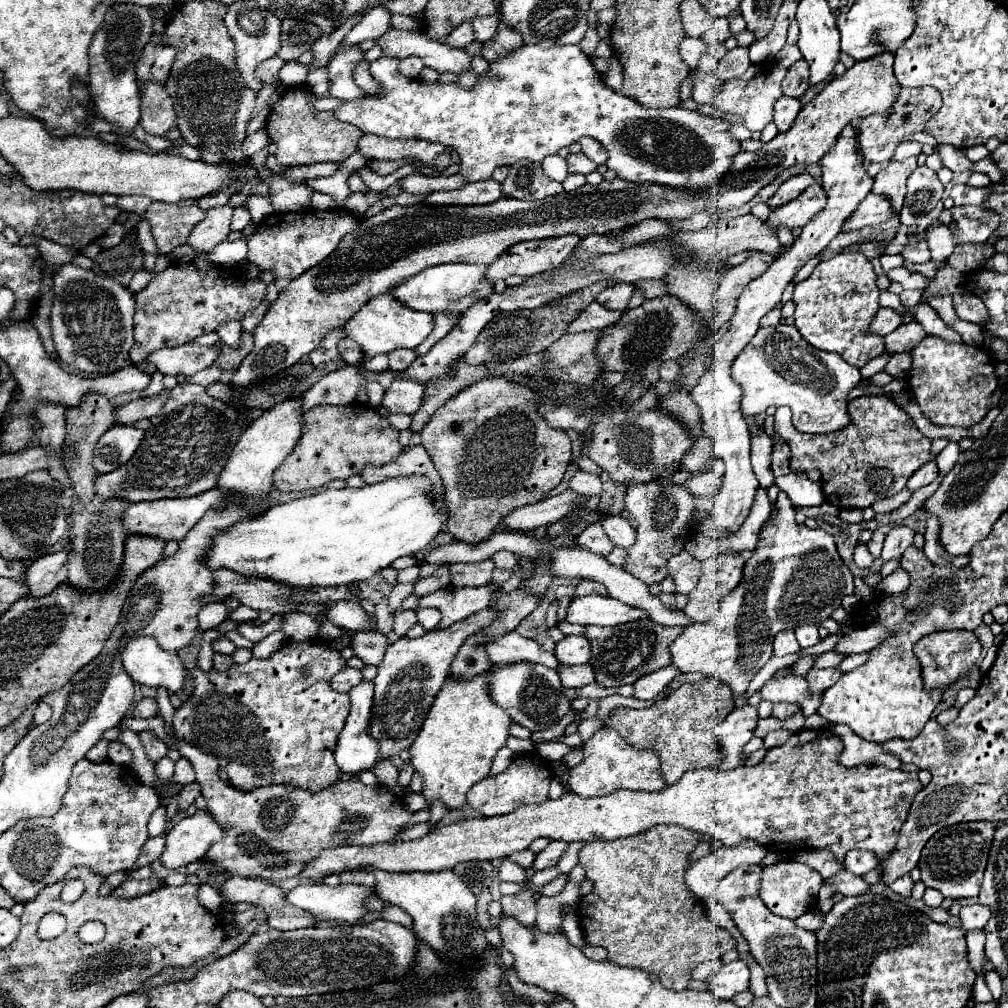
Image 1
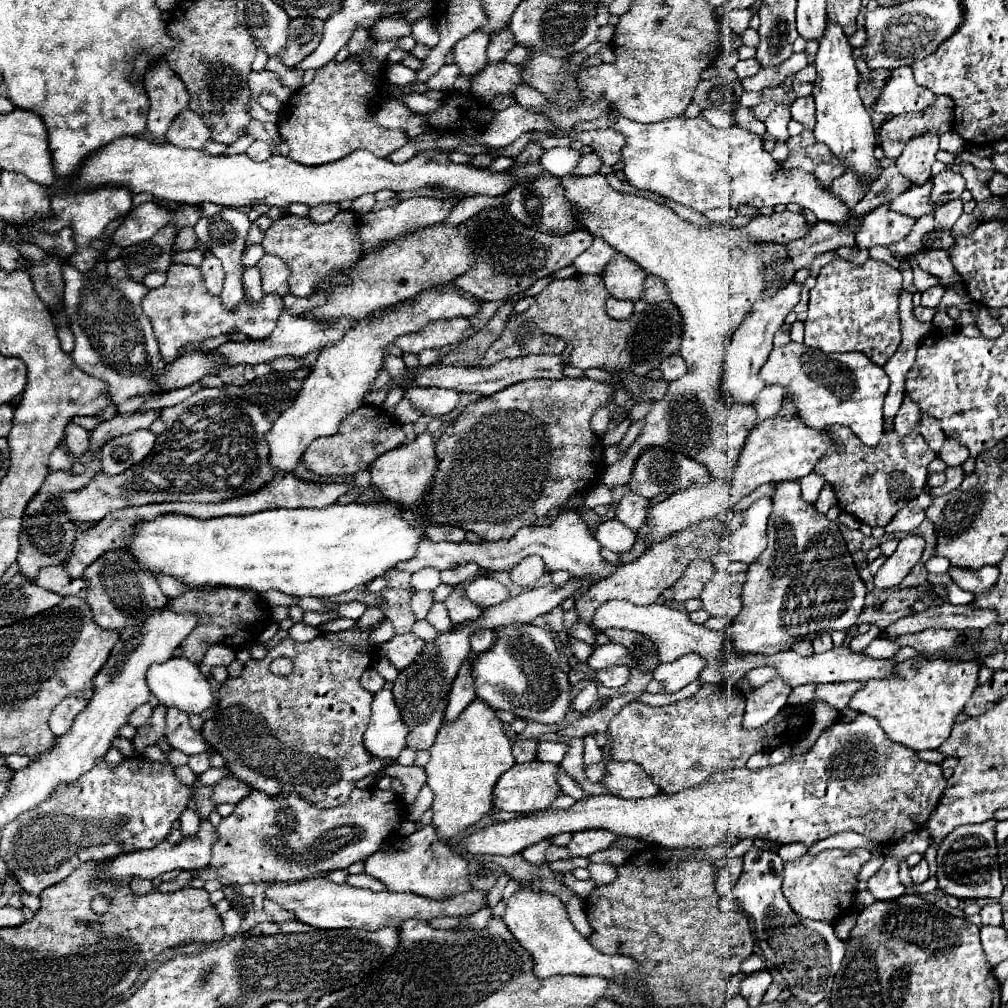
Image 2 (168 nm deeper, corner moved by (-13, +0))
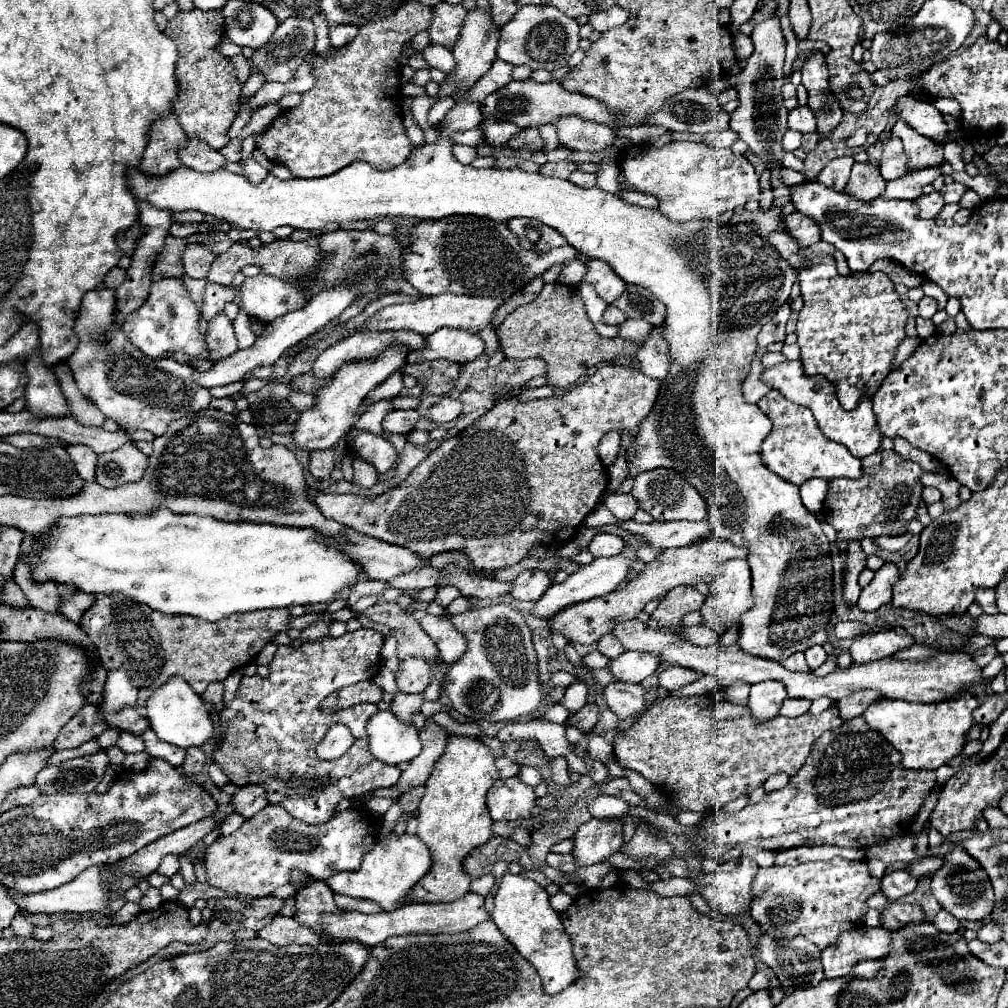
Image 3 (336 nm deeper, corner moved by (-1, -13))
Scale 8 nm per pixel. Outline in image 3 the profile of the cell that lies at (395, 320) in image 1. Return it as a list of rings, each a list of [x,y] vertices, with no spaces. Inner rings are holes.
[[[441,327],[433,335],[425,337],[425,347],[411,351],[407,355],[407,363],[425,363],[435,359],[449,359],[455,363],[467,363],[481,357],[485,351],[485,343],[479,335],[463,329]]]

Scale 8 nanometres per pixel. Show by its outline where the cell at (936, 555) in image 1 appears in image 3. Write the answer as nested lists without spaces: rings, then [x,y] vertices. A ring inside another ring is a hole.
[[[977,589],[975,591],[975,603],[983,609],[983,613],[997,613],[993,589]]]

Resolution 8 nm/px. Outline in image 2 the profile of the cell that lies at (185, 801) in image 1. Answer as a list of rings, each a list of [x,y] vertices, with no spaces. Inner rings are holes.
[[[227,776],[213,788],[211,800],[213,800],[213,804],[223,804],[223,802],[237,804],[237,800],[243,800],[251,790],[253,788],[245,782],[241,782],[237,776]]]

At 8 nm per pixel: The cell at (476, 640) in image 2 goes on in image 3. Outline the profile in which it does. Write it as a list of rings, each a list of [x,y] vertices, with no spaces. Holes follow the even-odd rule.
[[[425,615],[425,619],[421,621],[423,631],[435,641],[441,659],[451,665],[455,661],[459,661],[463,657],[463,653],[467,651],[467,641],[461,637],[459,631],[455,631],[455,627],[441,619],[441,617],[433,617],[433,615]]]

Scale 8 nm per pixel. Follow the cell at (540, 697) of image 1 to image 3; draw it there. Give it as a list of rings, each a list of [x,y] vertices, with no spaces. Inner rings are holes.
[[[491,605],[483,609],[471,609],[467,613],[451,615],[445,611],[441,617],[447,617],[457,631],[463,633],[467,639],[467,653],[463,659],[457,663],[449,665],[447,671],[447,683],[445,691],[453,703],[453,709],[459,711],[465,717],[471,717],[475,721],[485,719],[485,721],[515,721],[519,717],[527,717],[535,713],[537,709],[543,707],[547,697],[543,695],[543,685],[539,679],[539,669],[537,669],[537,653],[533,649],[531,641],[531,631],[519,611],[515,611],[509,605]]]

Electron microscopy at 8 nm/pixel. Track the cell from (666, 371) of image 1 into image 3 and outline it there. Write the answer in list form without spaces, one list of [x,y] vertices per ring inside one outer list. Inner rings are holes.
[[[657,327],[657,331],[653,331],[651,339],[647,339],[647,343],[639,349],[637,361],[639,361],[641,371],[645,375],[649,375],[651,379],[661,381],[669,375],[671,357],[669,357],[669,347],[663,337],[663,327]]]

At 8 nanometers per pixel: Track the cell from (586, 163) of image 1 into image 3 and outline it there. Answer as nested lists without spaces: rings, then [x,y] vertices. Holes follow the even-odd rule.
[[[573,171],[569,175],[569,181],[573,185],[579,185],[579,187],[593,187],[595,185],[595,175],[593,173],[585,173],[585,171]]]

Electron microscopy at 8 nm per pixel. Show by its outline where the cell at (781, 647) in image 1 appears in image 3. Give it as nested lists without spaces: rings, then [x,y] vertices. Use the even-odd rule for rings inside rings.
[[[795,653],[791,655],[789,659],[783,661],[783,665],[789,669],[789,671],[807,671],[807,663],[805,663],[805,655],[803,653]]]

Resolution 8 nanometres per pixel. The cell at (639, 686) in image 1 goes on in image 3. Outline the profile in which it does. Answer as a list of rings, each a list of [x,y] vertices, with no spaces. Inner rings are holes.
[[[667,667],[659,673],[659,687],[667,689],[667,691],[675,691],[697,679],[701,679],[701,673],[695,673],[691,669],[683,669],[683,667]]]

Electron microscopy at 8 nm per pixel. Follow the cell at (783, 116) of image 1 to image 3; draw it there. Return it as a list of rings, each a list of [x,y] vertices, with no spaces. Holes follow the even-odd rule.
[[[799,105],[797,109],[789,111],[787,127],[795,129],[799,133],[813,133],[817,129],[817,117],[813,115],[809,105]]]

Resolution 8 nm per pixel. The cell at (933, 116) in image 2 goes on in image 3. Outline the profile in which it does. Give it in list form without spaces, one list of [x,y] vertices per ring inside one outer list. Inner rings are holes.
[[[889,135],[883,141],[883,153],[879,159],[879,171],[885,181],[903,177],[907,173],[907,159],[903,153],[903,143],[899,137]]]

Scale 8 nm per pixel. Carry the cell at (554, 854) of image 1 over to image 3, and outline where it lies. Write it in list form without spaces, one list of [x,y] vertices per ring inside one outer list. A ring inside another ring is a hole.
[[[591,819],[583,823],[573,837],[573,857],[579,869],[601,863],[623,845],[623,829],[615,821]]]

